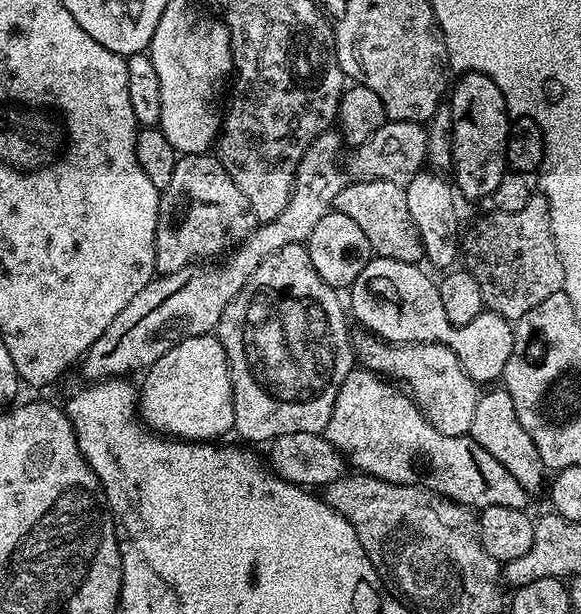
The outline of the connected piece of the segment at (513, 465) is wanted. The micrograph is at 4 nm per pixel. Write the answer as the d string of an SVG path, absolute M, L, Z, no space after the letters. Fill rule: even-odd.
M497 385L492 389L486 390L486 393L478 394L477 404L475 405L475 418L471 420L471 429L468 436L477 442L519 485L523 487L526 493L533 493L546 486L547 468L539 457L539 449L535 449L535 441L527 434L527 429L519 425L519 417L515 417L515 405L511 401L511 393L505 391L504 386ZM494 390L494 391L493 391ZM546 475L546 479L545 479Z

